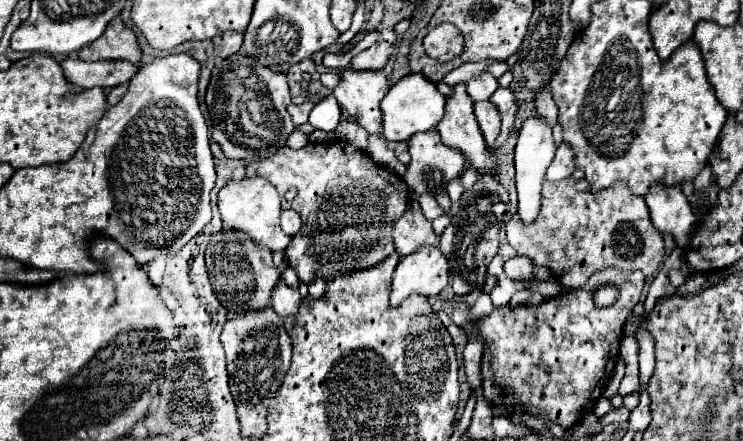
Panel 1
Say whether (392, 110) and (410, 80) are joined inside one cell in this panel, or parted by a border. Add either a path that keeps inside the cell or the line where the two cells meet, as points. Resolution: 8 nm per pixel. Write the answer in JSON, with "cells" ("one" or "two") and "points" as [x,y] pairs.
{"cells":"one","points":[[399,95]]}

